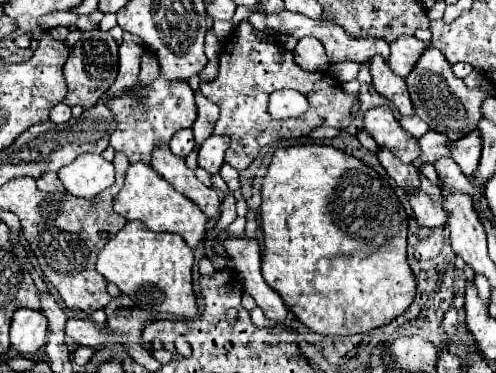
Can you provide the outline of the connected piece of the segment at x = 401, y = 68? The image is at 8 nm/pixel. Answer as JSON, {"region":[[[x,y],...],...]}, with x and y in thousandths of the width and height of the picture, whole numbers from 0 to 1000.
{"region":[[[802,97],[786,123],[790,123],[790,193],[815,209],[835,182],[839,155],[847,155],[851,107],[839,107],[835,97]]]}

